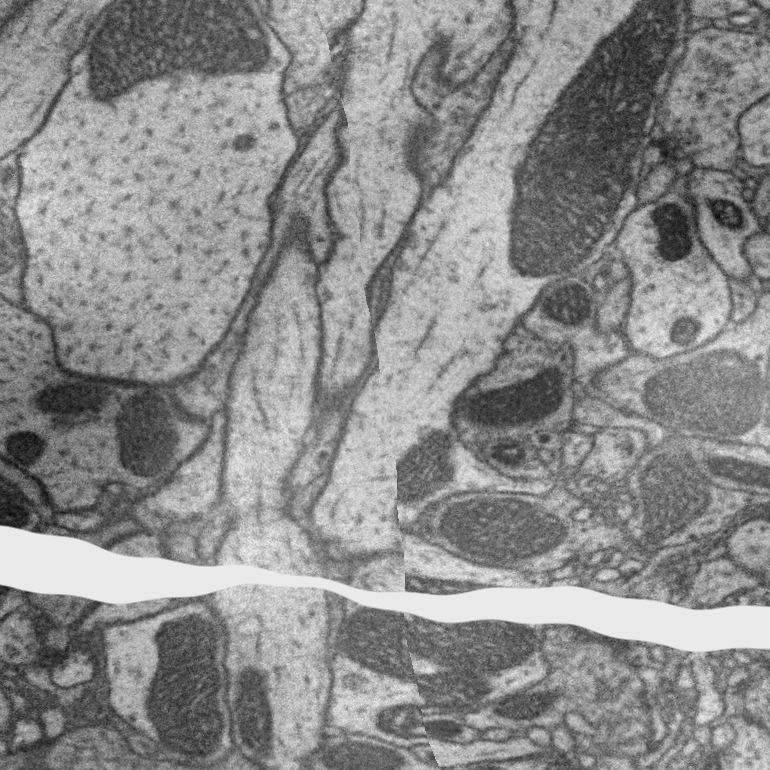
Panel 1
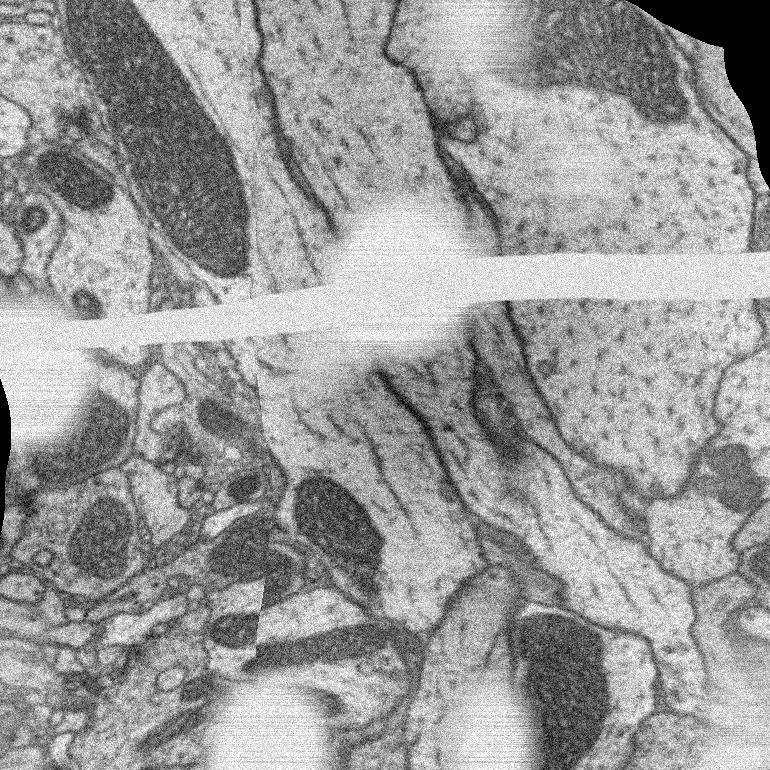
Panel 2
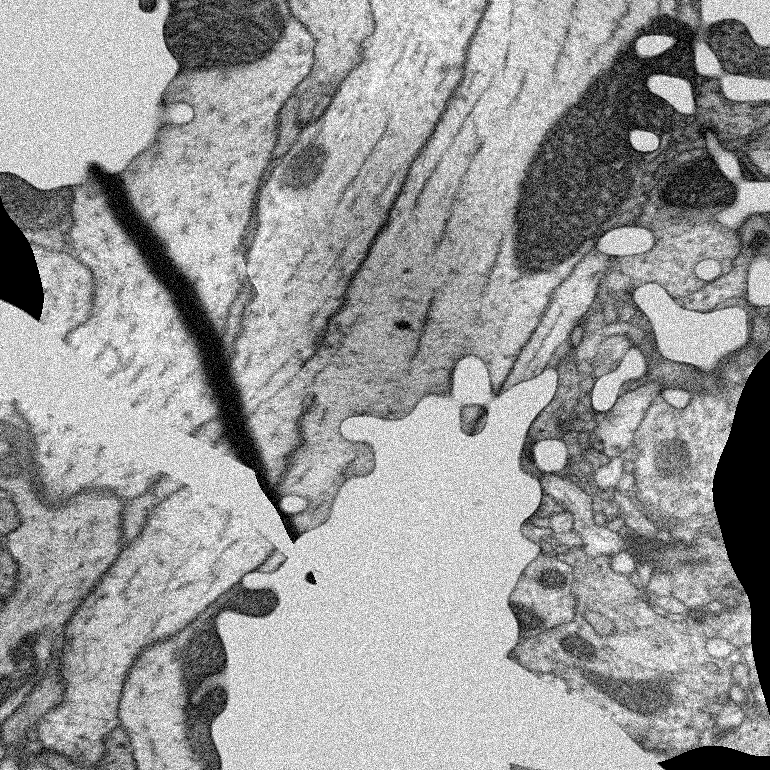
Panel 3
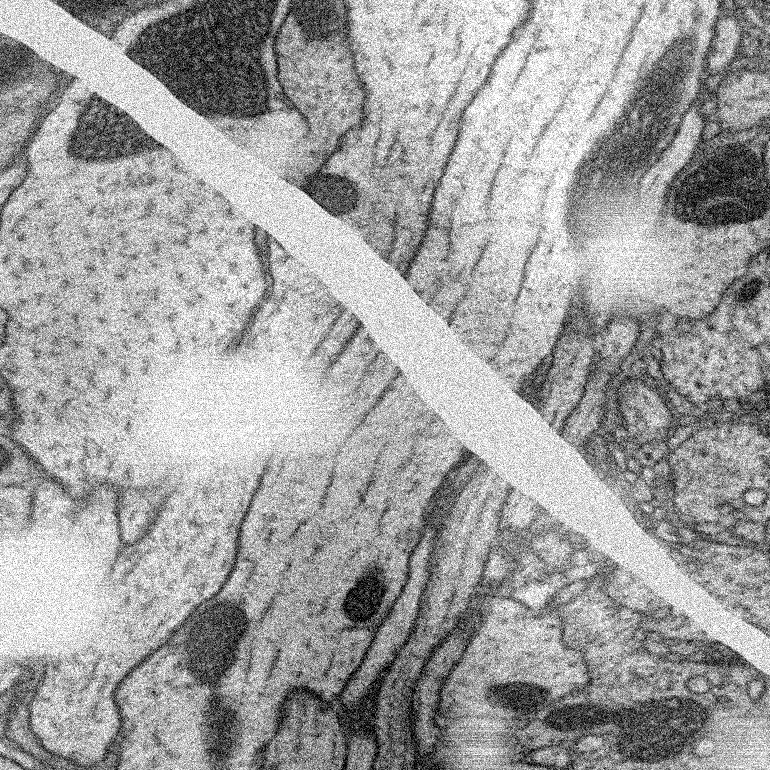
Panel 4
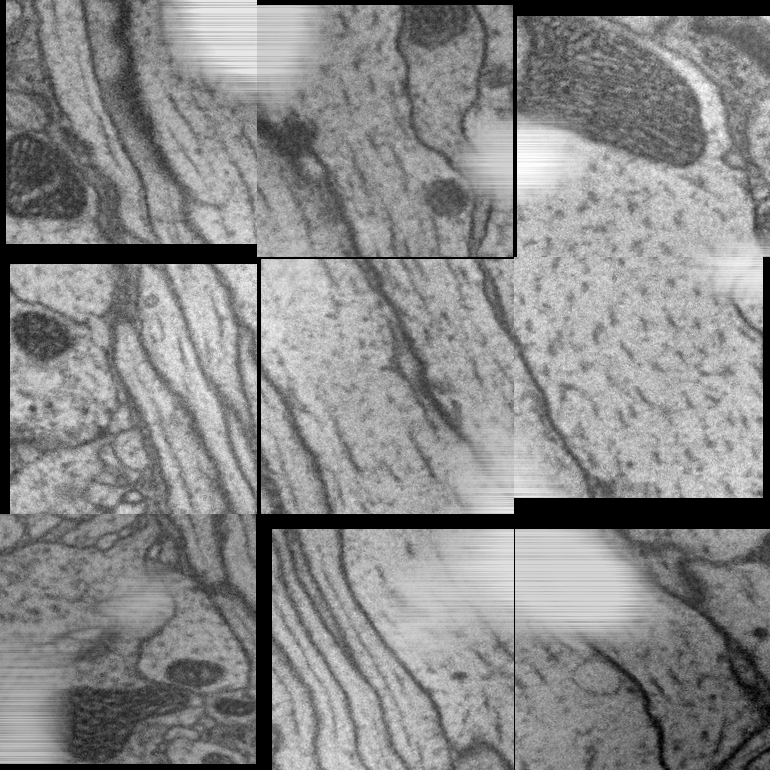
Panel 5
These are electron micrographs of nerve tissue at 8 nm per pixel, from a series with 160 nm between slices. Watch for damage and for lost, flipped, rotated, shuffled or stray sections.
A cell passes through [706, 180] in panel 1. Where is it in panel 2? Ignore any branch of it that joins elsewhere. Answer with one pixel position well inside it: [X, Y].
[39, 223]

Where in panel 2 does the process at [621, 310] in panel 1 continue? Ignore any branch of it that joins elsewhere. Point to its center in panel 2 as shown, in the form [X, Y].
[230, 409]

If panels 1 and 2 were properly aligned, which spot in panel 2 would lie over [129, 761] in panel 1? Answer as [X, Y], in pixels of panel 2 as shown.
[632, 754]

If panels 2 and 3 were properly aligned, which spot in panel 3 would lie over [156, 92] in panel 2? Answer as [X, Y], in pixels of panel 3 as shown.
[600, 110]

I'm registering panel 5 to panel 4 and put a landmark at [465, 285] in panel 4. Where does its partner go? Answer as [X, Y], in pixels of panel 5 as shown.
[337, 301]

